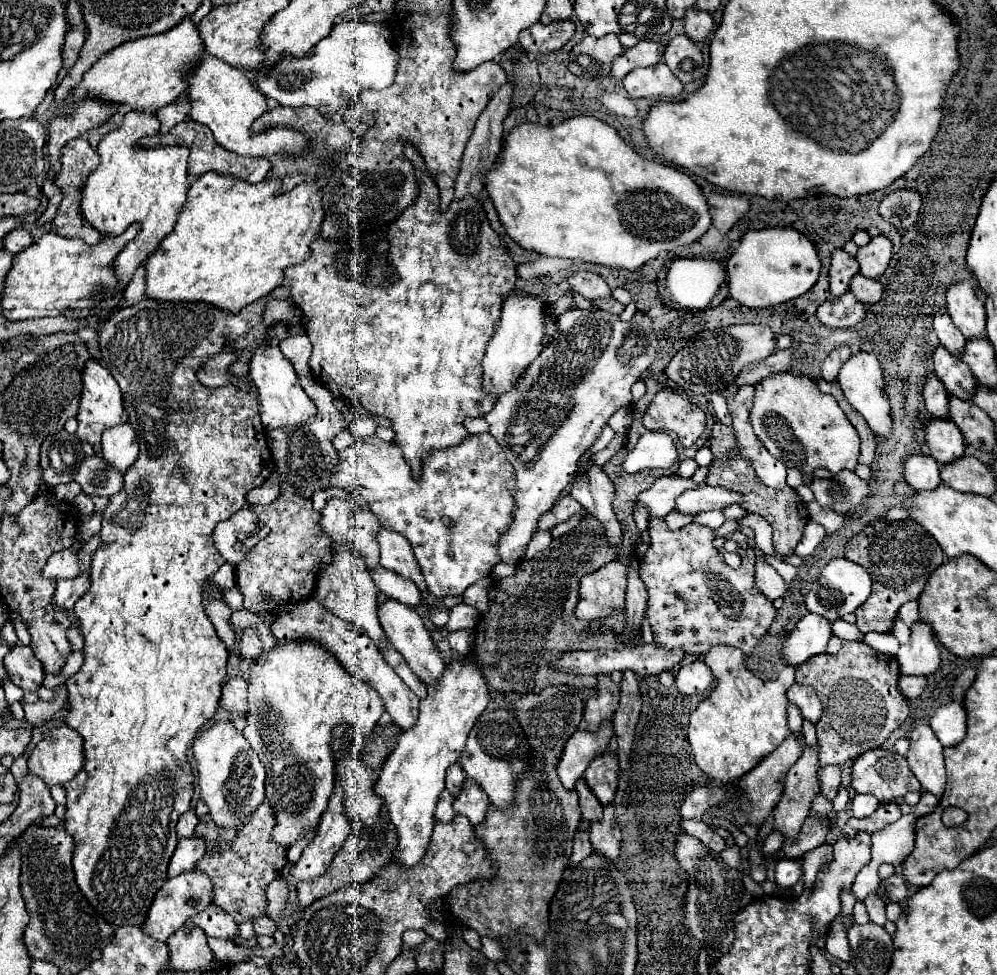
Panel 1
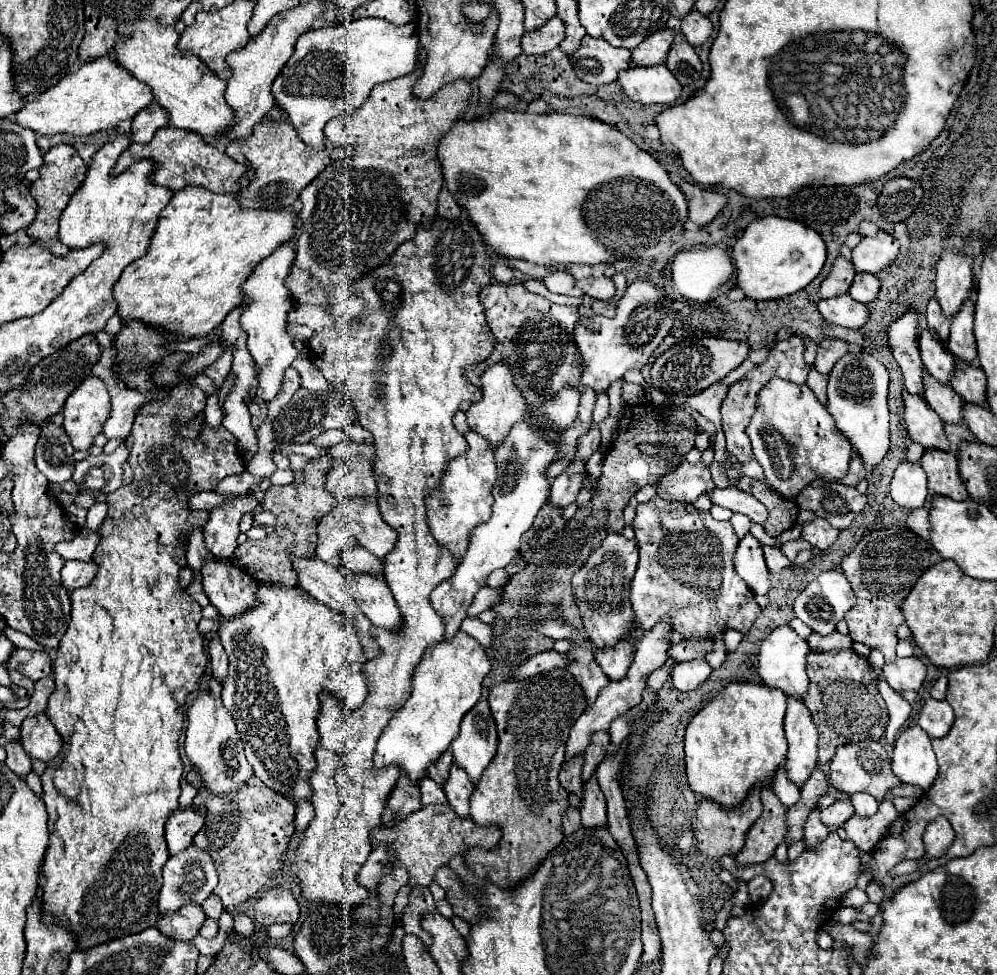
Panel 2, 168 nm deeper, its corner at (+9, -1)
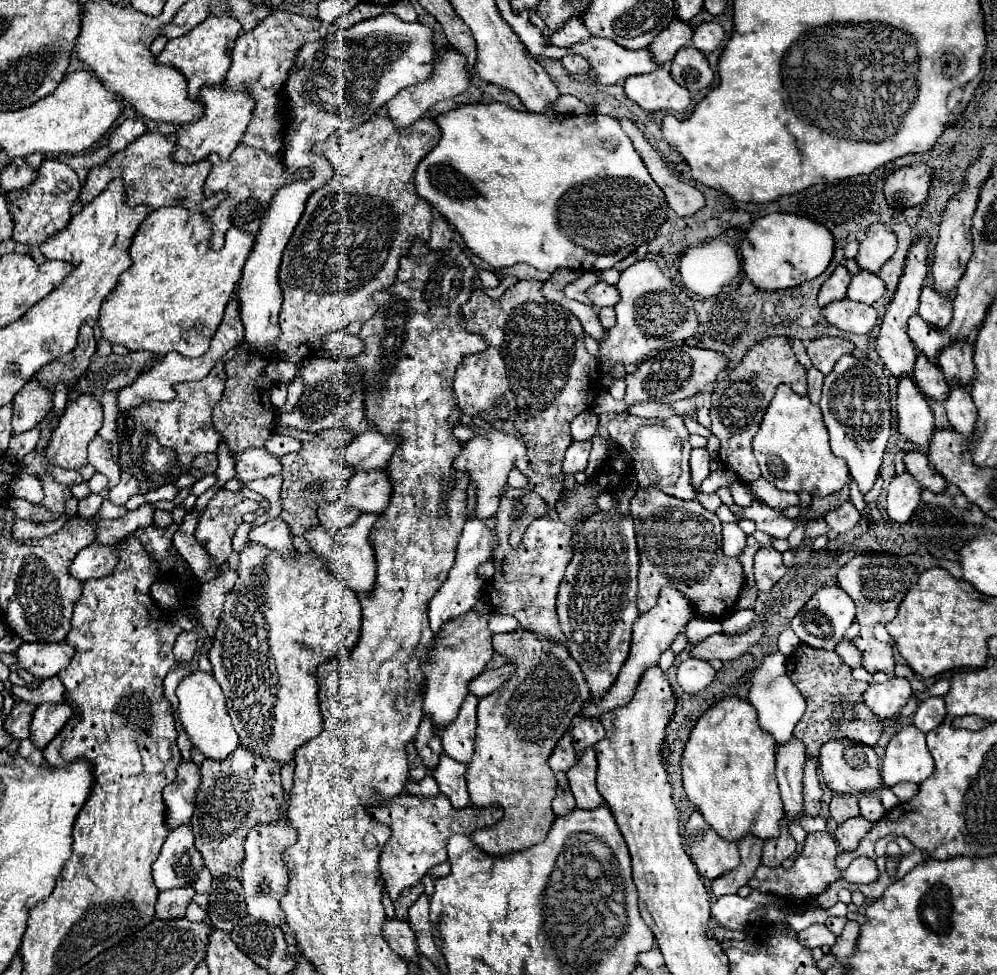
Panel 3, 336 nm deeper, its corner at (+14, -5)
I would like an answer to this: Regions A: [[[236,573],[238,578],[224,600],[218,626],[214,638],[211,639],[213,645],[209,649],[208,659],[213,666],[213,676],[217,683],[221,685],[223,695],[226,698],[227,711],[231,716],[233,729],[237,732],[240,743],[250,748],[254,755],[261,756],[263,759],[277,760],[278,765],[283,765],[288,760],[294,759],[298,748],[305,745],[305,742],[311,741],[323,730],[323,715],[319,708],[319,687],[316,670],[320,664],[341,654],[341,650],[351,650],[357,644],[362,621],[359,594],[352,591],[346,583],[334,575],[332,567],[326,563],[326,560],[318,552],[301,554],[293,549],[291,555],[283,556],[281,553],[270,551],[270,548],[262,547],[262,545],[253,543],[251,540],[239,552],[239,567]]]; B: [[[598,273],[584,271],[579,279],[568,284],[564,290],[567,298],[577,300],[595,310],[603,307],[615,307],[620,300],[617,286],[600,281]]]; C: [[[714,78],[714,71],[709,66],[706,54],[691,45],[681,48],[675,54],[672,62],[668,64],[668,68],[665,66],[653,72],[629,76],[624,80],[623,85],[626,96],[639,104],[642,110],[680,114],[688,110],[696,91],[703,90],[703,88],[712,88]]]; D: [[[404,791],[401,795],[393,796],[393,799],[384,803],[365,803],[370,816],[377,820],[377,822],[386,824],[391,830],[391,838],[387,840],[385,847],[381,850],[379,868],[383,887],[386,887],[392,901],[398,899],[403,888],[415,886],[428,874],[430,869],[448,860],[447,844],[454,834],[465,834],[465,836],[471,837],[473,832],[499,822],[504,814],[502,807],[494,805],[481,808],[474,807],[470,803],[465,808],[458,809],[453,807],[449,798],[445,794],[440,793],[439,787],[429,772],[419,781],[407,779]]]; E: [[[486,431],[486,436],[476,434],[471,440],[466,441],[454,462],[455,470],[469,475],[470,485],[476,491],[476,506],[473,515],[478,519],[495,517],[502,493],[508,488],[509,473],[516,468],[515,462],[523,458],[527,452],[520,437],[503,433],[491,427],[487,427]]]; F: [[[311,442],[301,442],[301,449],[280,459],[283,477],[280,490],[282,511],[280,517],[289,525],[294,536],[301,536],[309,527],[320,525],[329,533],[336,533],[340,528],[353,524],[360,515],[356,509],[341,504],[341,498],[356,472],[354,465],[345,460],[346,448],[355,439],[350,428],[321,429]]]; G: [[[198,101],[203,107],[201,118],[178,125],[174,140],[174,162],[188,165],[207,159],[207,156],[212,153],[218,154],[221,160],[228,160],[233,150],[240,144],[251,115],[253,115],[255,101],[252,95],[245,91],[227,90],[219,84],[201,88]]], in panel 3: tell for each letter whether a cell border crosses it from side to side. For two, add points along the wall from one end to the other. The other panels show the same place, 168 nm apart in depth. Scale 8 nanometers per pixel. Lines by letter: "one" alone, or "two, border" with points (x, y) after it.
A: one
B: two, border (600, 281), (594, 283), (585, 293), (587, 300), (592, 305)
C: two, border (668, 67), (670, 75), (692, 94)
D: two, border (405, 792), (421, 796), (433, 796), (440, 793)
E: one
F: two, border (334, 500), (324, 501), (316, 509), (316, 515), (320, 524)
G: one

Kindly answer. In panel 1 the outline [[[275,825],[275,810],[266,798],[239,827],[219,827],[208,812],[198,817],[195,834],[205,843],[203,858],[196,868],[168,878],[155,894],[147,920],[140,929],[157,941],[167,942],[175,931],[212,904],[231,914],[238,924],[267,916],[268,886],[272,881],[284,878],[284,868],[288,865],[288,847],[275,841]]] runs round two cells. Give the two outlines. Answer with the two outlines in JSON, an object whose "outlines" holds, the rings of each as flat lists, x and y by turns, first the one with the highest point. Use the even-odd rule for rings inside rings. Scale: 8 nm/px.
{"outlines":[[[266,798,239,827,219,827,208,812,198,817,195,834,202,837,205,853,196,868,211,876,213,904,231,914,238,924,267,916,268,886,272,881,284,878,288,847,275,841,275,825,275,810]],[[191,868,168,880,161,886,154,897,148,917,140,929,146,931,157,941,167,942,167,938,183,927,185,923,200,915,205,908,213,904,211,876,206,872]]]}

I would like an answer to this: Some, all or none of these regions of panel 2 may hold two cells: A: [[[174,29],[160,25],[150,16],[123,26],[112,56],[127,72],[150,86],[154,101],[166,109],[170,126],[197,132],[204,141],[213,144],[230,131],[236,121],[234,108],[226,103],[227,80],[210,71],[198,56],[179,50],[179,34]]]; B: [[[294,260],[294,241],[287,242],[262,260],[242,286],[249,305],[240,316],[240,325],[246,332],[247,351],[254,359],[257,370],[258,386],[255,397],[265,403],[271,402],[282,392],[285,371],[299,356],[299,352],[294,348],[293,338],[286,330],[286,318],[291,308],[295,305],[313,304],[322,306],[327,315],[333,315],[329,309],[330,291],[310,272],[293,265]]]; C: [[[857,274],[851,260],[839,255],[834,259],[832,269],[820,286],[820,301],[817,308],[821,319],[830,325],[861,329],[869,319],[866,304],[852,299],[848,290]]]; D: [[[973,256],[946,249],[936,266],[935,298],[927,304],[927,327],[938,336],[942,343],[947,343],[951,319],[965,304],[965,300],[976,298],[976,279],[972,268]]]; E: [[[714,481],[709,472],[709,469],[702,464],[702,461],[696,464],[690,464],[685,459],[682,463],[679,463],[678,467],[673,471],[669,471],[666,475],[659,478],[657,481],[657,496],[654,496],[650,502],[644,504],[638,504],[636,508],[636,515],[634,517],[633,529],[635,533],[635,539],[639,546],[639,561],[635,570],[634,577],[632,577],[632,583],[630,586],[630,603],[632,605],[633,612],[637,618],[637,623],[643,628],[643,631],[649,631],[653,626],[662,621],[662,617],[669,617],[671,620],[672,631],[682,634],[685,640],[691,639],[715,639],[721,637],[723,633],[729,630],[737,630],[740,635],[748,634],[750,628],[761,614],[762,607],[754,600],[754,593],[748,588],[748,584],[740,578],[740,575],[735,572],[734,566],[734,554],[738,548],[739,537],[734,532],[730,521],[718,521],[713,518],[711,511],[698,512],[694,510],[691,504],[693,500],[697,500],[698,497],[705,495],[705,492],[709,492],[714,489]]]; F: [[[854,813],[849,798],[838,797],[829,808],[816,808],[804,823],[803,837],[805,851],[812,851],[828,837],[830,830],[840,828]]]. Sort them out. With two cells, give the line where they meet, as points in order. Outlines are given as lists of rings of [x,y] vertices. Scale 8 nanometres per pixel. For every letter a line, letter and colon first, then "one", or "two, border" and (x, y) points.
A: one
B: two, border (293, 265), (285, 276), (284, 285), (295, 304)
C: two, border (847, 293), (833, 297), (820, 299)
D: two, border (935, 296), (941, 312), (950, 319)
E: two, border (657, 496), (665, 500), (687, 502), (689, 504)
F: two, border (819, 808), (818, 817), (829, 830)

